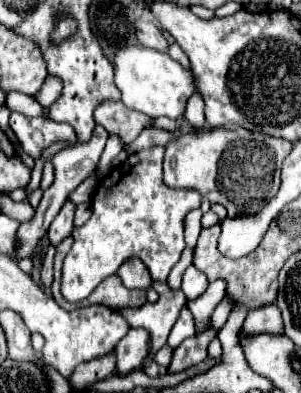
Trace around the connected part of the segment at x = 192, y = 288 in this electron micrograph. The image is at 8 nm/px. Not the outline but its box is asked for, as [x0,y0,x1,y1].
[181,267,209,301]

